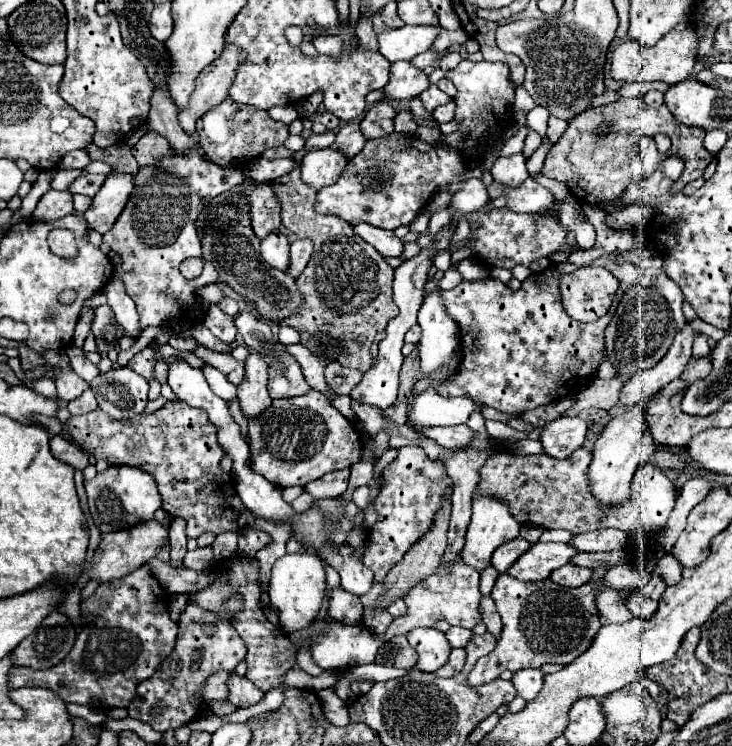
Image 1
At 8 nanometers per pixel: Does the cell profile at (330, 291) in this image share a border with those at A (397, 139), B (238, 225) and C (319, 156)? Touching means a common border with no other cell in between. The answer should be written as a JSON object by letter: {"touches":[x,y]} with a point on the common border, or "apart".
{"A":{"touches":[328,213]},"B":{"touches":[301,295]},"C":{"touches":[305,181]}}

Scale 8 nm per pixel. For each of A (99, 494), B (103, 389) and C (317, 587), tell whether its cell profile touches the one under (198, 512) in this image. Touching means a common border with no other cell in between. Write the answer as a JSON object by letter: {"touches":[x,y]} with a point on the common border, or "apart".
{"A":{"touches":[147,473]},"B":{"touches":[118,419]},"C":{"touches":[275,563]}}

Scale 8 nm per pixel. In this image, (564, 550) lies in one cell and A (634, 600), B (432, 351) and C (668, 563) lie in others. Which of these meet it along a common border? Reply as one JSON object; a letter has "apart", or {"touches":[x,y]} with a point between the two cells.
{"A":"apart","B":"apart","C":"apart"}

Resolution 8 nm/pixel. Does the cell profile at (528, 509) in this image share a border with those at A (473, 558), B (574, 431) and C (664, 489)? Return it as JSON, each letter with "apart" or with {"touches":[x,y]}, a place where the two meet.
{"A":{"touches":[505,501]},"B":{"touches":[564,457]},"C":{"touches":[637,513]}}

